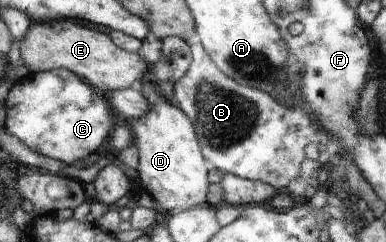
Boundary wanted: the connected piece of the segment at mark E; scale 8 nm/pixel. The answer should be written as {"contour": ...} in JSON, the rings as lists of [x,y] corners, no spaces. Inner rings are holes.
{"contour":[[[72,20],[33,23],[19,43],[19,52],[21,61],[29,69],[30,74],[60,68],[67,69],[78,74],[78,77],[84,81],[90,80],[90,85],[104,94],[136,87],[151,67],[138,54],[127,52],[119,47],[109,35],[72,23]]]}

